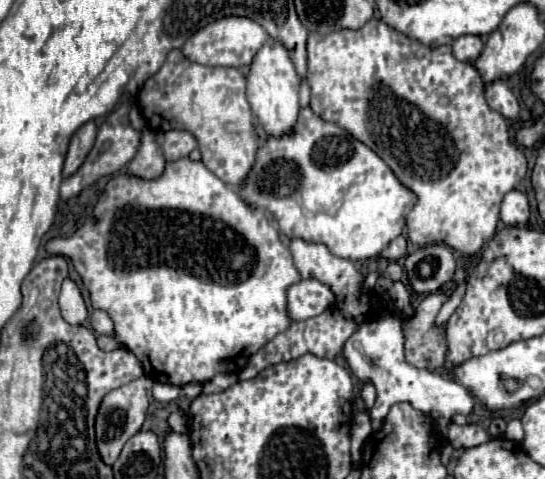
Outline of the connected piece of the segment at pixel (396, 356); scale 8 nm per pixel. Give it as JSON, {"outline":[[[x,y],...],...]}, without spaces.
{"outline":[[[396,314],[378,316],[376,320],[360,324],[358,330],[344,344],[344,358],[350,366],[350,370],[354,370],[354,374],[358,376],[358,380],[362,380],[362,382],[370,380],[370,382],[374,382],[374,386],[378,390],[376,404],[370,410],[372,430],[378,430],[382,426],[390,406],[396,402],[410,402],[414,408],[418,408],[420,412],[426,412],[434,420],[444,418],[444,416],[452,418],[454,414],[468,416],[476,404],[476,400],[470,396],[470,392],[466,392],[466,388],[462,388],[460,384],[444,380],[442,376],[434,374],[434,372],[414,368],[404,360],[402,322]]]}

